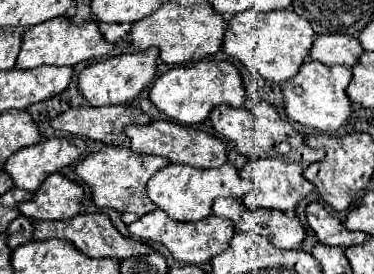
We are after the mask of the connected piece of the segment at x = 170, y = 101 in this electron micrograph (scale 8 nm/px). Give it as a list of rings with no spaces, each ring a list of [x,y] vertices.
[[[204,58],[192,64],[176,66],[164,72],[160,78],[154,80],[150,92],[150,102],[164,112],[168,118],[180,122],[180,124],[198,124],[204,122],[212,108],[218,104],[228,104],[234,108],[240,108],[246,100],[246,90],[242,86],[238,68],[232,62],[218,62],[214,58]]]

